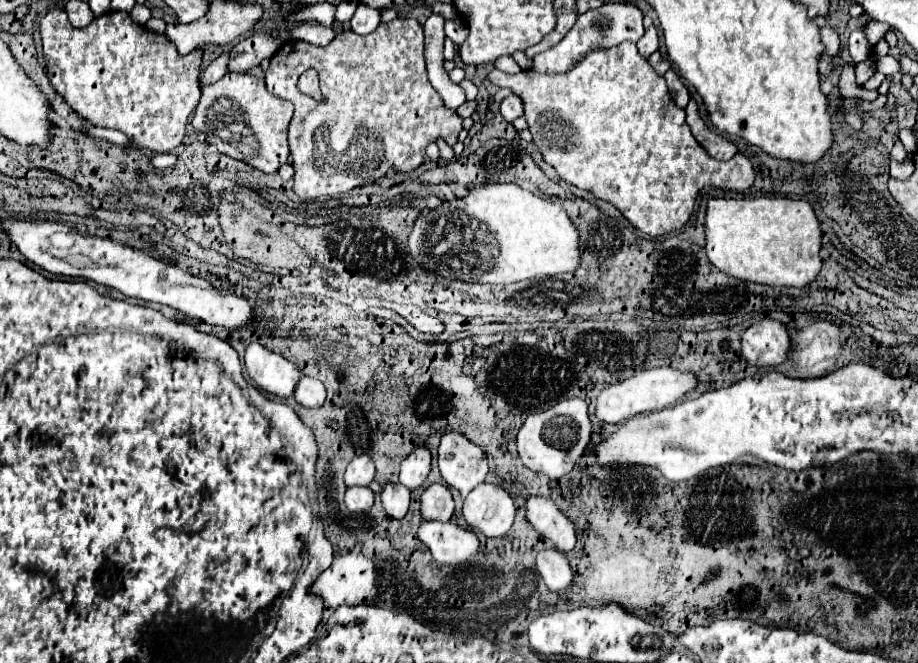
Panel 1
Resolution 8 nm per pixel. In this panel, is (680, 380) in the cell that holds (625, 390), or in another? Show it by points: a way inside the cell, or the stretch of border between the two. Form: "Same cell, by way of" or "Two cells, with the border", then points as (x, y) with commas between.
Same cell, by way of (654, 389)

